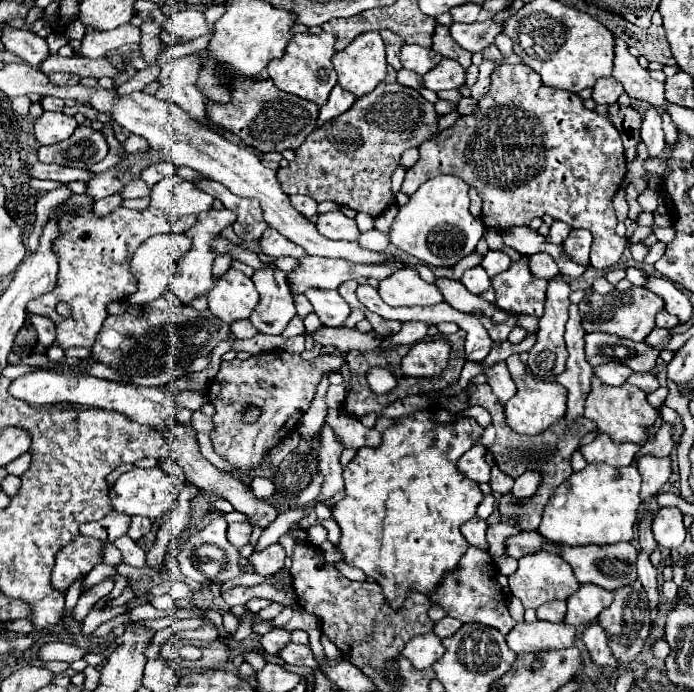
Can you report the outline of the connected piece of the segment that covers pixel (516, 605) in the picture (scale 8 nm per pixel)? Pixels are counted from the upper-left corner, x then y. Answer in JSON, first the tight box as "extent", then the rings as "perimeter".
{"extent":[508,597,524,623],"perimeter":[[[510,597],[510,601],[508,601],[508,611],[510,611],[510,615],[514,617],[517,623],[524,621],[524,607],[522,607],[522,603],[520,603],[516,597]]]}

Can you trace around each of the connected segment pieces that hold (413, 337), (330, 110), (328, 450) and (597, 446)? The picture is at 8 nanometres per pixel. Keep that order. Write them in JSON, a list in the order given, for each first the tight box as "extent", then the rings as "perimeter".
[{"extent":[380,321,430,349],"perimeter":[[[406,321],[406,323],[402,323],[402,331],[384,339],[380,349],[390,349],[392,345],[414,345],[416,341],[426,337],[428,329],[430,329],[430,325],[424,321]]]},{"extent":[318,85,356,125],"perimeter":[[[336,85],[328,97],[328,103],[320,109],[320,117],[318,117],[318,125],[324,125],[326,121],[330,121],[332,117],[338,117],[340,113],[348,111],[352,107],[352,103],[356,101],[356,97],[352,97],[352,93],[348,93],[346,89],[342,89],[340,85]]]},{"extent":[316,421,344,501],"perimeter":[[[324,421],[322,431],[320,431],[320,461],[318,469],[320,475],[324,477],[322,489],[316,497],[316,501],[328,501],[336,491],[344,489],[342,481],[342,467],[340,467],[340,453],[344,451],[342,443],[338,441],[334,429]]]},{"extent":[580,433,642,467],"perimeter":[[[598,433],[592,443],[580,449],[580,453],[588,463],[608,463],[612,467],[624,467],[632,463],[640,447],[642,445],[632,445],[632,443],[616,445],[606,433]]]}]

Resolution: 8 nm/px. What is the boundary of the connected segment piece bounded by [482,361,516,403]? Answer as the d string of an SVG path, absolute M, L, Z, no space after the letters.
M504 361L494 363L492 367L484 369L482 373L486 375L488 385L492 387L494 395L500 399L500 403L506 403L510 397L516 395L516 385L514 385L514 381L512 381L512 377L510 377L508 367L506 367Z

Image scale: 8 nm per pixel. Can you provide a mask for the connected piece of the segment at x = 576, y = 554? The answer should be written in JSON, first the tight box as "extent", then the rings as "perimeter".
{"extent":[558,543,638,591],"perimeter":[[[614,543],[614,545],[584,545],[584,547],[570,547],[570,545],[558,545],[560,557],[568,561],[568,565],[574,571],[574,577],[578,583],[594,583],[608,591],[620,589],[624,585],[632,585],[638,579],[636,573],[636,557],[638,551],[632,543]]]}

